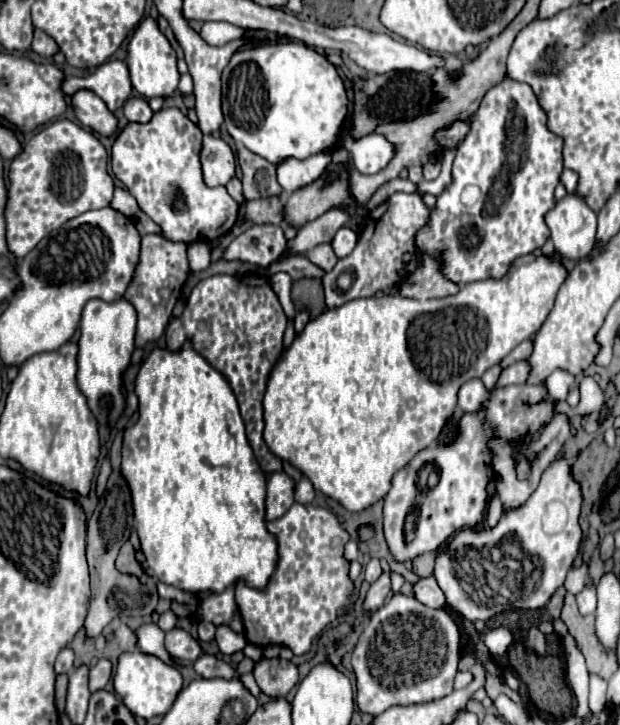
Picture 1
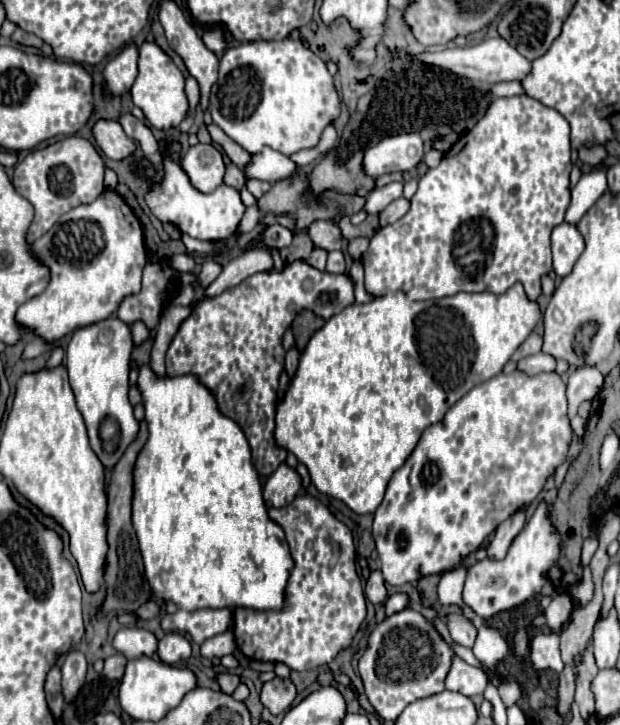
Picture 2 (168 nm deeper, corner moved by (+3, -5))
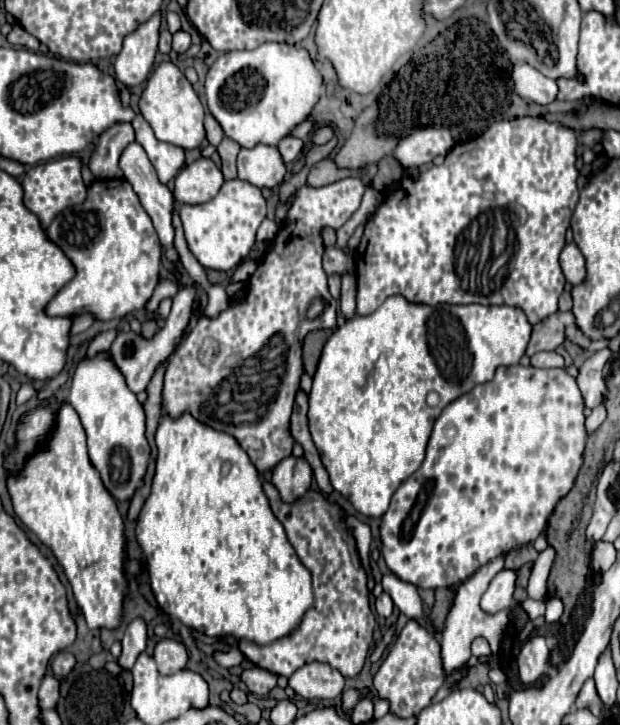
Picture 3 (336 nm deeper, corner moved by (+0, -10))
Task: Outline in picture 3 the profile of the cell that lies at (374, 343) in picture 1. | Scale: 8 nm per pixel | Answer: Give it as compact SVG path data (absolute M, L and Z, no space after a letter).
M390 296L372 314L368 314L368 316L354 314L350 320L346 320L342 326L338 326L332 332L332 336L328 338L328 342L324 344L322 358L318 362L318 368L316 368L316 374L314 374L314 380L312 380L312 388L310 388L310 394L308 394L310 436L312 436L312 442L314 442L320 458L322 458L324 468L328 470L332 488L336 492L340 492L344 498L348 498L360 514L380 518L388 510L390 498L396 492L396 488L400 486L400 482L404 482L410 474L414 474L420 468L420 464L424 460L424 450L426 450L426 444L428 444L428 438L430 438L430 432L432 432L432 422L438 418L438 414L450 402L454 402L458 396L472 390L476 384L490 382L490 378L494 378L494 372L496 372L498 366L518 364L518 360L524 356L524 350L528 346L530 332L532 332L532 324L528 322L524 310L518 308L518 306L506 306L506 304L504 306L482 306L482 304L426 306L426 304L412 304L402 296Z

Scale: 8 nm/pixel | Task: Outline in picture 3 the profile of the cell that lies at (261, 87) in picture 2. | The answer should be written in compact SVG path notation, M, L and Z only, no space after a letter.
M266 42L254 50L226 52L218 56L206 76L206 102L210 114L218 120L224 134L238 142L242 148L254 148L256 144L278 146L282 138L290 136L290 132L312 114L312 108L320 100L322 86L322 74L316 70L310 54L304 48Z

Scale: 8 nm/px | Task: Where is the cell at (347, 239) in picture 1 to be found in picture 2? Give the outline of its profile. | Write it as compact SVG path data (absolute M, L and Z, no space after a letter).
M331 251L329 253L327 271L329 273L345 273L345 257L343 257L343 251Z

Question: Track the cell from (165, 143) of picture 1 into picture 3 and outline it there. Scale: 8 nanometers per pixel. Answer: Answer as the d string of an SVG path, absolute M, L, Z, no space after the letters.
M230 180L222 184L222 190L212 202L206 204L180 204L180 218L184 224L186 240L194 256L204 268L230 270L236 268L248 256L254 234L260 222L266 218L266 200L260 194L260 188L244 182Z

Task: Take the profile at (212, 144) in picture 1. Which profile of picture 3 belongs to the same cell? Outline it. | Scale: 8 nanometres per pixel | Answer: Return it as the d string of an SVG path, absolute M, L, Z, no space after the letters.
M198 158L186 164L174 178L174 198L184 204L202 204L212 200L224 184L220 168L210 158Z

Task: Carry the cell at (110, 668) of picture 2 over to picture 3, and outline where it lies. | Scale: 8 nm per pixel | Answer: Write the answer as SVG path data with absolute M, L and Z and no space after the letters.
M138 618L126 628L126 634L122 638L122 654L118 658L118 666L122 670L130 670L136 658L140 656L140 652L144 652L144 648L146 648L146 624L144 620Z

